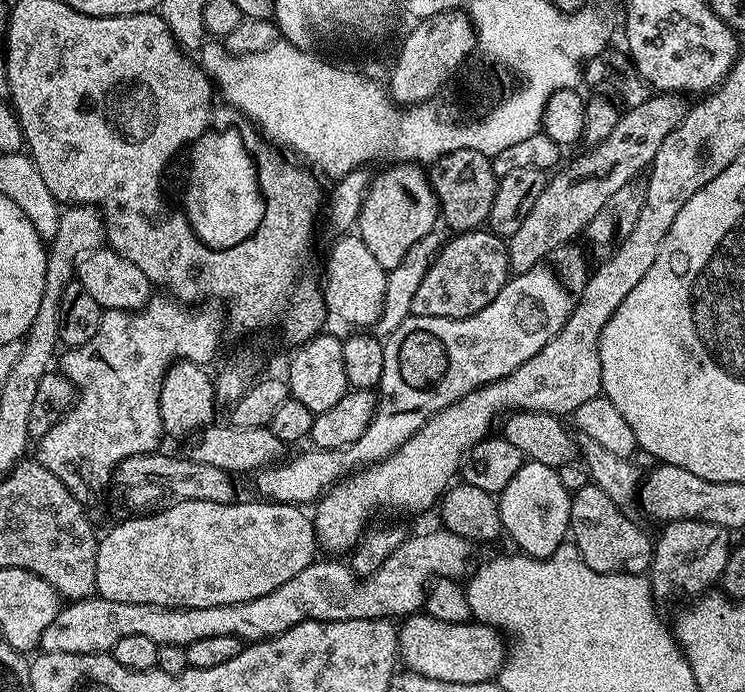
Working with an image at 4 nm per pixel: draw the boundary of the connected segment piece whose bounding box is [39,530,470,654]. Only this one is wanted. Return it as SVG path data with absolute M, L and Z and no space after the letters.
M447 530L440 532L428 532L425 536L409 535L374 570L374 574L357 577L347 563L339 564L339 559L323 558L317 559L306 570L294 574L290 582L282 582L278 590L270 590L270 594L262 594L262 598L254 598L250 602L234 602L222 606L206 606L205 608L163 608L153 604L135 604L134 602L114 602L105 596L96 594L87 600L73 600L65 603L60 613L46 626L40 639L40 652L50 654L94 654L102 652L111 653L114 646L118 646L121 638L130 637L133 634L142 634L145 638L151 638L155 644L178 646L187 648L190 642L198 642L198 638L214 638L218 634L230 634L237 636L245 642L268 640L272 636L280 636L286 630L298 626L307 620L325 620L326 622L338 622L339 620L382 620L385 618L407 617L409 614L416 614L424 607L426 589L430 578L460 578L469 571L468 568L468 546L469 541L455 533Z

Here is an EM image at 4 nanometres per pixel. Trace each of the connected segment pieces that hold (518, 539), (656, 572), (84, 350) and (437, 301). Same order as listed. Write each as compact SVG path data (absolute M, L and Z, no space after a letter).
M526 462L520 467L518 474L510 478L510 483L498 493L503 535L509 536L520 547L517 549L523 555L533 556L536 560L545 560L547 556L554 554L554 550L558 550L558 546L565 543L570 532L568 523L570 522L572 497L566 490L566 486L562 486L559 478L548 480L548 476L550 476L550 469L544 464Z
M673 520L665 523L663 528L664 533L660 540L658 536L652 549L650 583L653 597L663 602L671 596L696 598L707 593L726 570L729 533L722 526L701 520Z
M156 294L148 301L148 304L139 312L127 312L126 310L107 310L105 311L102 322L98 326L98 334L94 334L94 338L90 338L90 342L86 342L86 346L78 346L77 348L69 348L59 357L59 371L76 387L78 393L76 402L73 404L69 412L64 413L62 419L55 421L47 429L48 432L44 436L44 441L40 444L40 453L38 459L42 466L46 466L46 470L50 470L50 474L54 474L60 480L68 480L68 488L76 488L76 492L84 492L84 502L88 502L88 488L96 488L103 493L109 485L112 484L112 474L116 468L127 456L142 455L144 453L155 453L161 446L160 436L165 435L164 423L162 422L162 414L160 413L160 391L162 390L162 382L168 369L178 360L189 360L195 364L211 365L211 360L215 358L216 351L220 348L220 335L226 329L226 316L223 311L220 312L216 308L204 308L201 312L191 312L191 307L185 306L181 301L173 298L168 294Z
M473 230L445 239L414 293L411 315L426 318L470 318L498 298L498 290L510 279L505 237L487 230Z

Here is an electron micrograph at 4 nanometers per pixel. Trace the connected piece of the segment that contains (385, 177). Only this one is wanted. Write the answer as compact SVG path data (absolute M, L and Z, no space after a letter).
M396 162L393 168L388 168L385 172L378 173L377 176L375 173L371 177L368 193L362 202L358 235L362 242L366 242L366 250L370 250L370 254L374 254L378 266L390 270L394 266L398 266L398 262L402 262L402 258L406 258L406 250L410 250L410 246L414 246L414 242L418 242L418 238L434 231L437 227L436 220L438 224L438 205L436 196L432 192L429 173L419 163Z

